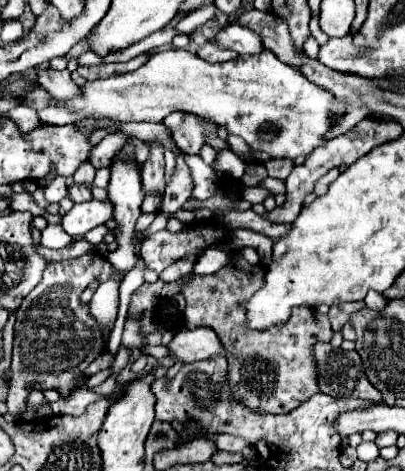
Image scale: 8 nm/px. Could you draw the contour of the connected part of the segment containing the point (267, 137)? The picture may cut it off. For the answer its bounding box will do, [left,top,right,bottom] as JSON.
[38,50,340,160]

